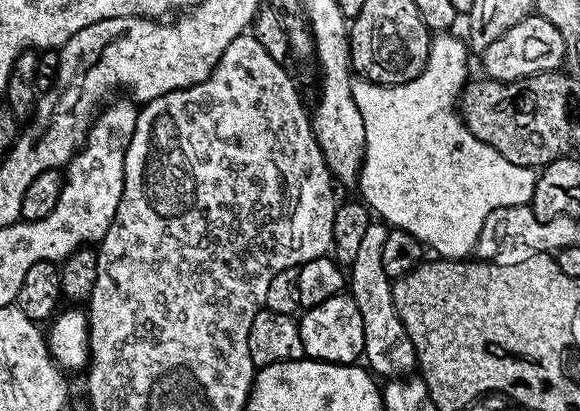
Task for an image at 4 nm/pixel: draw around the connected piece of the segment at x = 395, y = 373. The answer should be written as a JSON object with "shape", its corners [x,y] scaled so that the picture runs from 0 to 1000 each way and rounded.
{"shape":[[[638,538],[612,635],[598,650],[598,713],[626,771],[626,873],[634,900],[664,927],[703,915],[710,905],[705,900],[719,893],[716,839],[709,839],[709,820],[702,820],[702,800],[695,800],[695,781],[688,781],[688,752],[681,752],[679,681],[671,679],[660,655],[660,594],[671,564],[662,540]]]}

